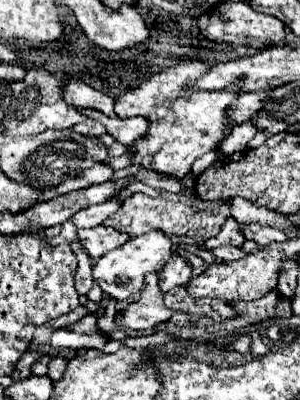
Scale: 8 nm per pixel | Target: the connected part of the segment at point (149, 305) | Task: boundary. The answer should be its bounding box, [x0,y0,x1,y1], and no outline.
[119,274,173,330]

